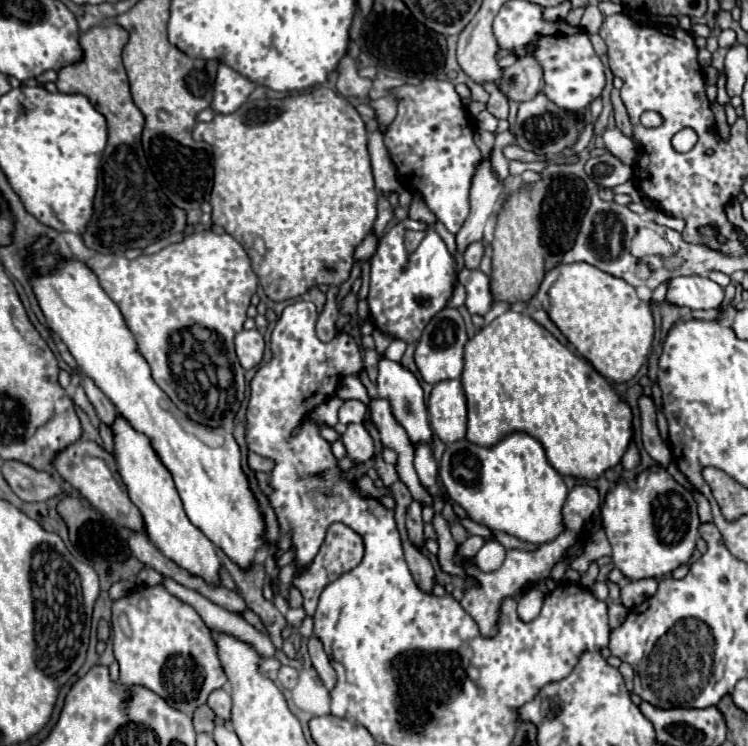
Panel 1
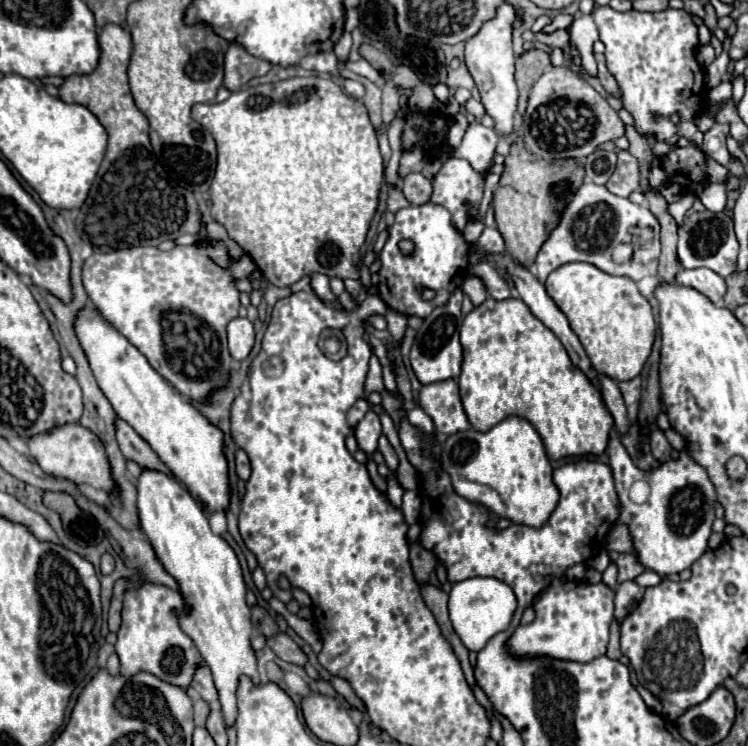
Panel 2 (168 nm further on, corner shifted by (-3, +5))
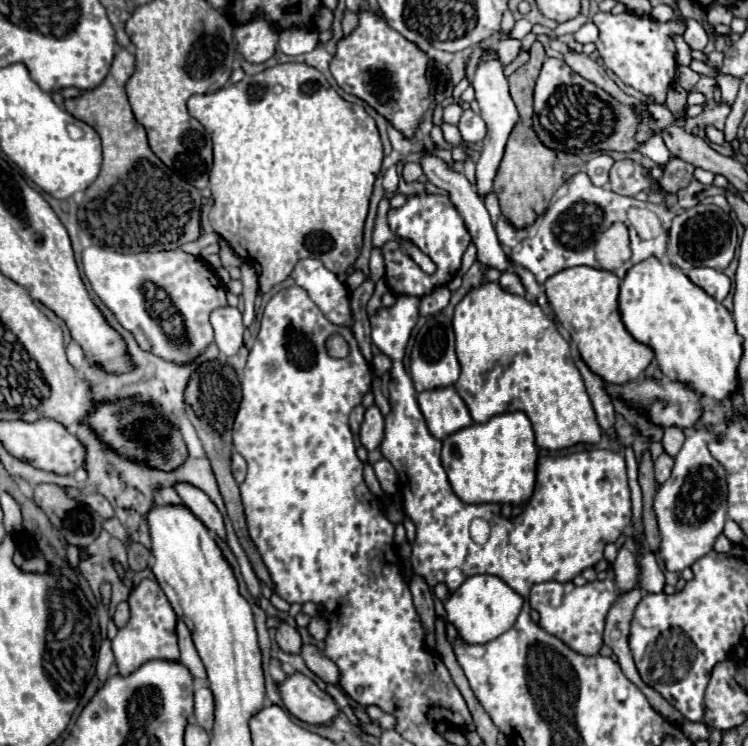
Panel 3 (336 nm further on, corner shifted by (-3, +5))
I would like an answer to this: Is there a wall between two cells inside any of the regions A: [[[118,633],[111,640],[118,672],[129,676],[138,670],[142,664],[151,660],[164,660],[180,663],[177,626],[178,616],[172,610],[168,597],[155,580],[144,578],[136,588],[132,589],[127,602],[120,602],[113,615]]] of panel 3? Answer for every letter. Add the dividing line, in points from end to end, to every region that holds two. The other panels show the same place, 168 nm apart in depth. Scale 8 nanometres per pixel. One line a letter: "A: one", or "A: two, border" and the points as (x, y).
A: two, border (127, 602), (129, 617), (119, 629)

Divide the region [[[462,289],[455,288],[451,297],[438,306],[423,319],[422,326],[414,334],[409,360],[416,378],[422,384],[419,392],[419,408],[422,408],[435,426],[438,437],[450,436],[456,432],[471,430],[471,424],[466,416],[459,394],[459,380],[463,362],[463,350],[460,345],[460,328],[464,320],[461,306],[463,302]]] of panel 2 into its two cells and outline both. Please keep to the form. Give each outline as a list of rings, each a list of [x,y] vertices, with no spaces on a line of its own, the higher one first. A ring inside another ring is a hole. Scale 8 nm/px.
[[[460,287],[455,288],[443,306],[436,307],[426,319],[423,319],[422,326],[417,329],[418,333],[414,334],[414,344],[411,347],[409,360],[416,378],[422,385],[449,379],[459,380],[463,362],[463,350],[459,336],[464,320],[461,311],[464,296]]]
[[[449,379],[422,385],[419,394],[419,408],[431,418],[438,437],[471,430],[457,381]]]

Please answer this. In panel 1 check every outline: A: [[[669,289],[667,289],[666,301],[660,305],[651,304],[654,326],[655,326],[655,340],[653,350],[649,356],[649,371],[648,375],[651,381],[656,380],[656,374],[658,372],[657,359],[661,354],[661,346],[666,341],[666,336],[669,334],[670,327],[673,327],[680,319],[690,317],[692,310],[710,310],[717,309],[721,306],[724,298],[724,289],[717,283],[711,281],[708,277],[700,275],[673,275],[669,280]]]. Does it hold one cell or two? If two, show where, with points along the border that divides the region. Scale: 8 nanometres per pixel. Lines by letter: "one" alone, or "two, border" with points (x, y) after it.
A: two, border (665, 302), (686, 307), (690, 311)

